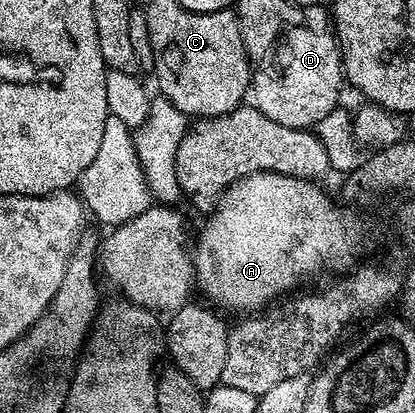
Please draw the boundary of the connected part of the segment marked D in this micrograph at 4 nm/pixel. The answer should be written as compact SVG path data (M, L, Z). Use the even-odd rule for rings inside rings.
M297 25L280 38L271 58L272 65L257 68L252 74L250 97L258 111L282 127L311 130L330 111L341 104L340 88L345 88L344 62L340 60L340 43L331 32Z

